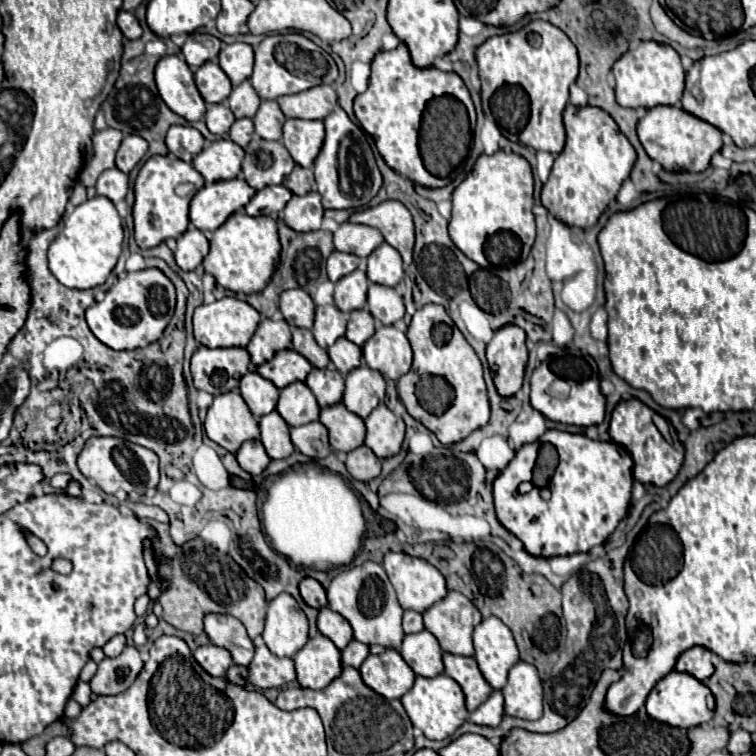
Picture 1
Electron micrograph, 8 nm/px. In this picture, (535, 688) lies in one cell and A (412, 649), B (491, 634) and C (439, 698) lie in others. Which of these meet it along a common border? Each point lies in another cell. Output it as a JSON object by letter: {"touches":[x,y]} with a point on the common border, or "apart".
{"A":"apart","B":{"touches":[507,674]},"C":"apart"}

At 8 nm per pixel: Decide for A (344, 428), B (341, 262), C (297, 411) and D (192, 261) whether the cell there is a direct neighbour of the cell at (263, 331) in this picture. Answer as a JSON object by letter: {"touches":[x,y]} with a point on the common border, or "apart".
{"A":"apart","B":"apart","C":"apart","D":"apart"}

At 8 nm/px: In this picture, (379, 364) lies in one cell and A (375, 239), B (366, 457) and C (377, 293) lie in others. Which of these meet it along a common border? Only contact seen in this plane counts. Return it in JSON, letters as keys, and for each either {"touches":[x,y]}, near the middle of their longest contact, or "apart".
{"A":"apart","B":"apart","C":{"touches":[386,324]}}

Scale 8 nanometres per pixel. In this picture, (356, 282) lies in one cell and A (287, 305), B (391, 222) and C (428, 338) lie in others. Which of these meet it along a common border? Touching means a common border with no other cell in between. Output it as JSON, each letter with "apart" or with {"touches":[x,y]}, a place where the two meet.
{"A":"apart","B":"apart","C":"apart"}

